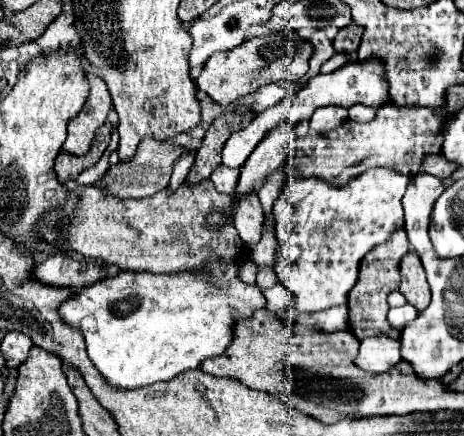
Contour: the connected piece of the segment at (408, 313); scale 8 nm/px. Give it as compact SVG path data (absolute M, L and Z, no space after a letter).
M404 304L400 308L390 308L387 315L388 324L396 330L402 330L404 324L412 322L418 316L418 310L410 304Z

